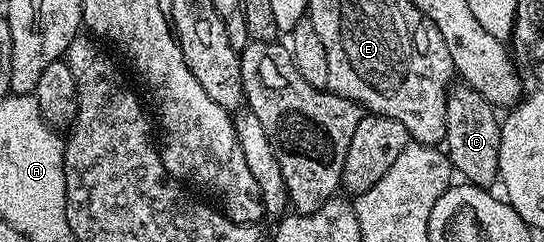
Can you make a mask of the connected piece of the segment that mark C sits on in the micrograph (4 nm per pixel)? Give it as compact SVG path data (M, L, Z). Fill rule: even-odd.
M456 84L449 90L443 102L443 108L447 112L447 128L445 129L445 142L447 143L447 153L449 162L453 165L454 171L461 174L466 183L471 186L482 188L492 187L492 182L496 183L499 178L499 140L501 139L501 124L498 111L488 102L488 100L475 88L464 84Z

